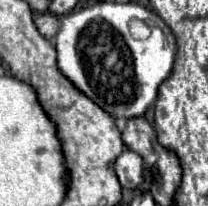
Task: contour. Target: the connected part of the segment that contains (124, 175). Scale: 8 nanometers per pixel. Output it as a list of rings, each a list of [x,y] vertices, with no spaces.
[[[126,149],[116,159],[116,177],[118,177],[120,185],[126,189],[140,187],[146,181],[146,169],[144,169],[144,161],[140,159],[140,155]]]

